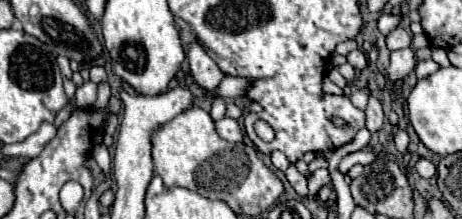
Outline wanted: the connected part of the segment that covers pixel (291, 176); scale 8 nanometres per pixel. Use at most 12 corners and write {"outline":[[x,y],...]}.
{"outline":[[295,166],[285,176],[299,196],[307,196],[307,178]]}

